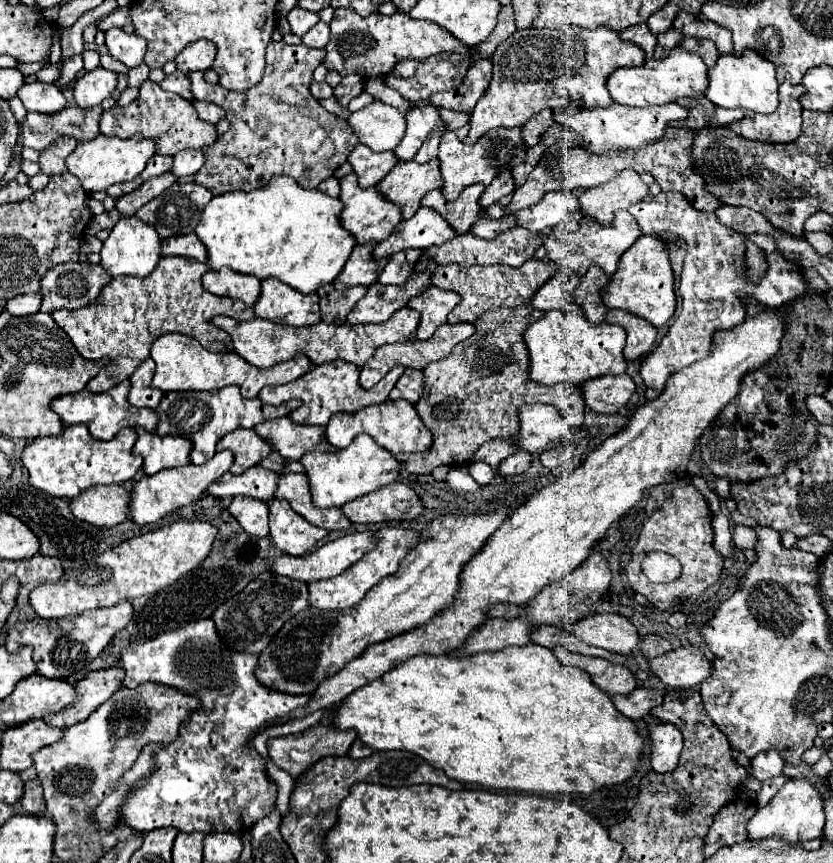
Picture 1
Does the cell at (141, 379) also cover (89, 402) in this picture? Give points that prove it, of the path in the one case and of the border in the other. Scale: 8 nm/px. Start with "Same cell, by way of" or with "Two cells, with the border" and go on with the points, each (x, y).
Two cells, with the border (129, 380), (131, 383), (131, 389), (130, 392), (127, 394), (128, 406), (134, 406), (135, 408), (150, 408), (156, 410)

